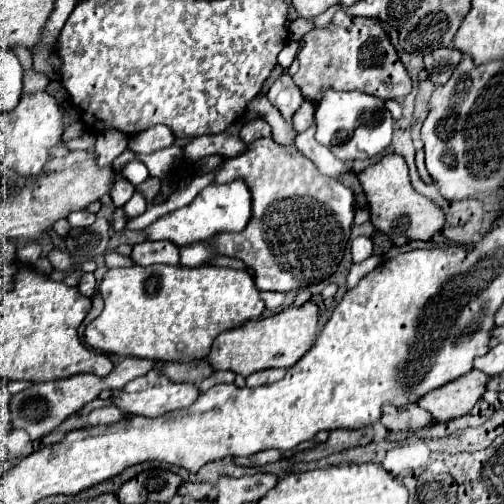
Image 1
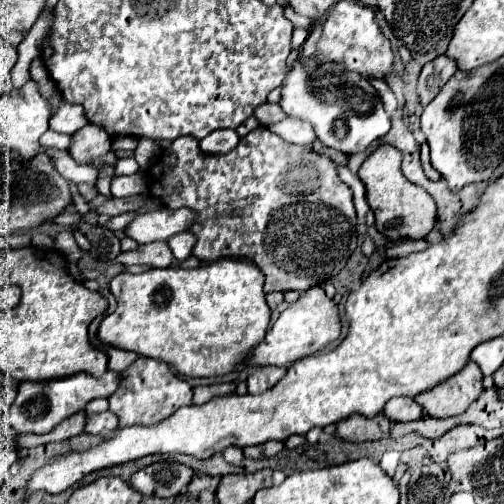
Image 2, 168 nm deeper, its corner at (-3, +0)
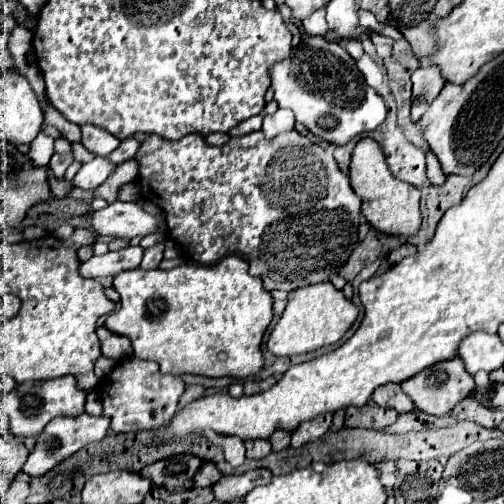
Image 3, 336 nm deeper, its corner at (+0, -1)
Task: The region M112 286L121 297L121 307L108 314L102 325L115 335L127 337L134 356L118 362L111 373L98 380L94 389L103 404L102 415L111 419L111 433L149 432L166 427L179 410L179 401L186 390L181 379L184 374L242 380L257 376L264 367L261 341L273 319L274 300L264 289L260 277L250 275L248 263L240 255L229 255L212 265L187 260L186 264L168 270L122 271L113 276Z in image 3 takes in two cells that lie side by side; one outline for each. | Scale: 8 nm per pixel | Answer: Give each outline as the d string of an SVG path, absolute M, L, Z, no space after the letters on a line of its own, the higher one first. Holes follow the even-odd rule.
M229 255L220 259L220 261L216 261L212 265L202 265L187 260L186 264L168 270L157 268L145 271L138 268L130 271L122 271L122 273L113 276L112 286L115 291L119 293L119 297L121 297L121 307L119 307L118 311L108 314L102 325L111 331L111 333L115 333L115 335L127 337L132 345L134 356L137 357L137 359L144 359L144 361L155 361L163 374L182 376L192 373L208 378L235 377L242 380L249 376L257 376L262 367L264 367L261 341L263 341L263 334L273 319L274 312L272 305L274 300L272 299L271 293L264 289L260 277L250 275L248 263L245 262L245 259L242 259L240 255Z
M132 356L118 362L111 373L100 378L94 390L103 404L102 415L111 419L111 433L126 434L166 427L179 410L179 401L186 385L181 376L163 374L155 361L144 361Z

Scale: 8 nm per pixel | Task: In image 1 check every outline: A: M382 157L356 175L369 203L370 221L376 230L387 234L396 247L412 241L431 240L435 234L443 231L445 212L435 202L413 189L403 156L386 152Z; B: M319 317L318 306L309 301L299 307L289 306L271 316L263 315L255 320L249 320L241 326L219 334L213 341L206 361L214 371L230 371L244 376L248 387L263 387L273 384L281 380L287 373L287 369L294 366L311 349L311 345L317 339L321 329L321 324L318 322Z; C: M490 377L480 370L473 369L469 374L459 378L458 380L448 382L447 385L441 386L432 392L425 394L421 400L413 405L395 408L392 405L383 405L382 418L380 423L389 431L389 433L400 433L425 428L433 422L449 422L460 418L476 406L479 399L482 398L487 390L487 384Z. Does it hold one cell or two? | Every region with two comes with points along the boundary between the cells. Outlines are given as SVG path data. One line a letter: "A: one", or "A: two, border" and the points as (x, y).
A: one
B: two, border (286, 369), (284, 367), (267, 367), (253, 371), (245, 378)
C: two, border (416, 404), (425, 409), (434, 421)

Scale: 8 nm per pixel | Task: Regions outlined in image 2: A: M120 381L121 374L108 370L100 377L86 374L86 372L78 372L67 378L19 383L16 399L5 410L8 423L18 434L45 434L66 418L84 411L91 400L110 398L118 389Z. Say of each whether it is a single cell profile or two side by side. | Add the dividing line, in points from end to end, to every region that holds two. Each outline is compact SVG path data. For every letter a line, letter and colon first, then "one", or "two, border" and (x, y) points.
A: one

